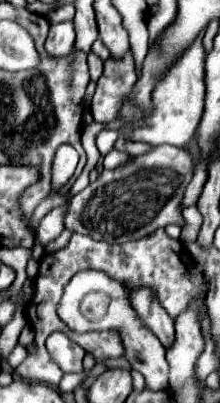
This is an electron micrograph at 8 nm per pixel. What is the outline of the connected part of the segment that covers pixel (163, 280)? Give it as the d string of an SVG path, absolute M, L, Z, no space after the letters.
M164 229L154 231L152 235L146 235L144 239L138 241L130 241L130 243L106 243L106 241L94 241L90 239L90 235L80 235L74 233L70 243L56 251L56 253L48 253L40 259L40 269L36 275L36 283L34 283L34 295L26 305L26 317L30 327L34 329L36 335L36 345L38 345L38 353L36 355L28 355L24 359L24 363L16 369L16 373L24 379L30 381L40 381L40 383L48 383L52 387L56 387L60 383L62 371L58 365L52 361L48 349L46 349L46 337L54 331L66 331L68 337L72 337L86 353L94 355L96 361L104 361L110 357L120 357L124 353L124 347L120 343L120 337L114 331L102 331L102 333L74 333L68 329L66 323L62 323L58 319L56 313L56 305L62 297L62 291L66 287L66 283L72 279L74 273L88 269L88 267L96 267L106 271L108 275L112 275L114 279L120 279L126 289L130 291L130 285L150 285L154 287L154 293L158 297L158 301L162 303L162 307L168 311L170 317L180 315L180 311L184 311L184 307L188 307L188 303L204 291L204 281L202 281L202 271L198 267L198 263L192 259L192 255L186 251L184 243L178 239L170 239L166 235Z

